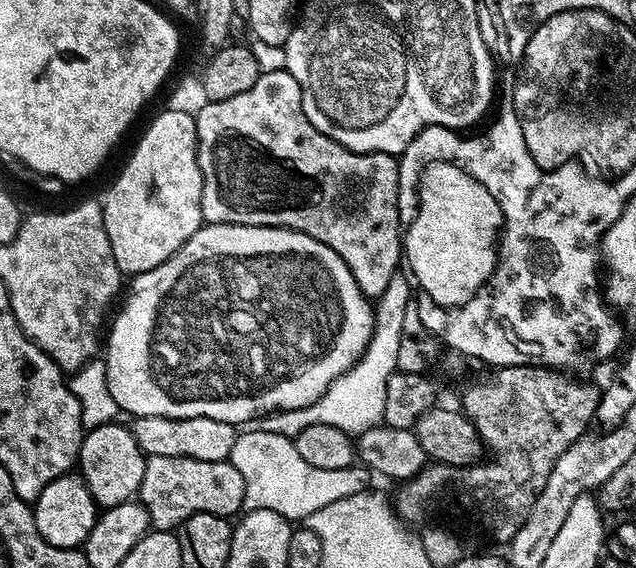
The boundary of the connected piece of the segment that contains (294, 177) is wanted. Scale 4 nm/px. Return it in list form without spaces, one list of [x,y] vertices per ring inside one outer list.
[[[285,69],[280,71],[268,71],[259,73],[256,84],[248,88],[248,92],[240,92],[240,96],[232,96],[232,100],[220,100],[219,102],[206,102],[199,110],[196,110],[194,119],[196,132],[198,133],[198,163],[202,169],[202,220],[203,223],[219,226],[282,226],[285,230],[299,230],[316,240],[320,244],[328,244],[332,252],[336,252],[348,264],[360,292],[371,300],[377,300],[388,288],[388,280],[396,277],[394,270],[404,258],[404,238],[400,231],[404,226],[402,214],[398,211],[398,176],[399,159],[393,154],[361,154],[355,150],[349,150],[340,145],[336,140],[324,136],[308,120],[308,116],[302,107],[302,93],[296,76],[292,76]]]

